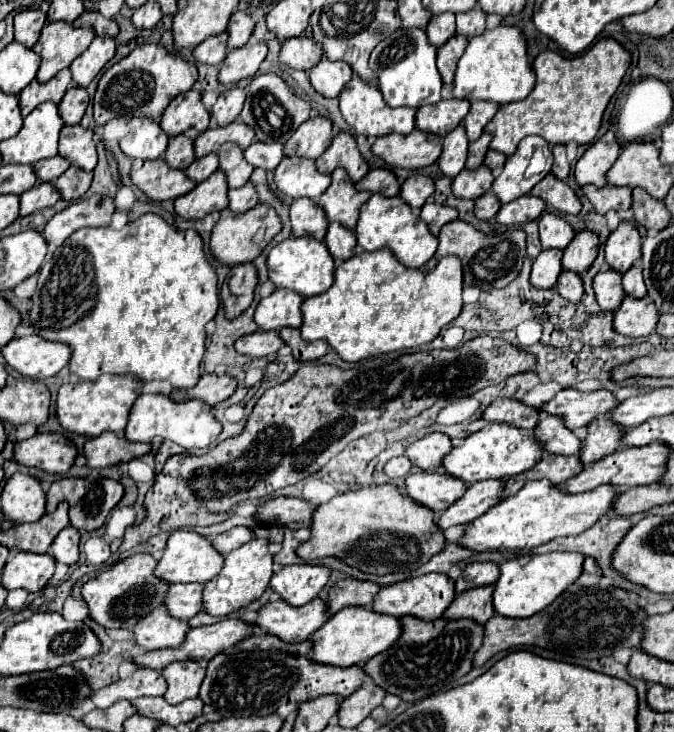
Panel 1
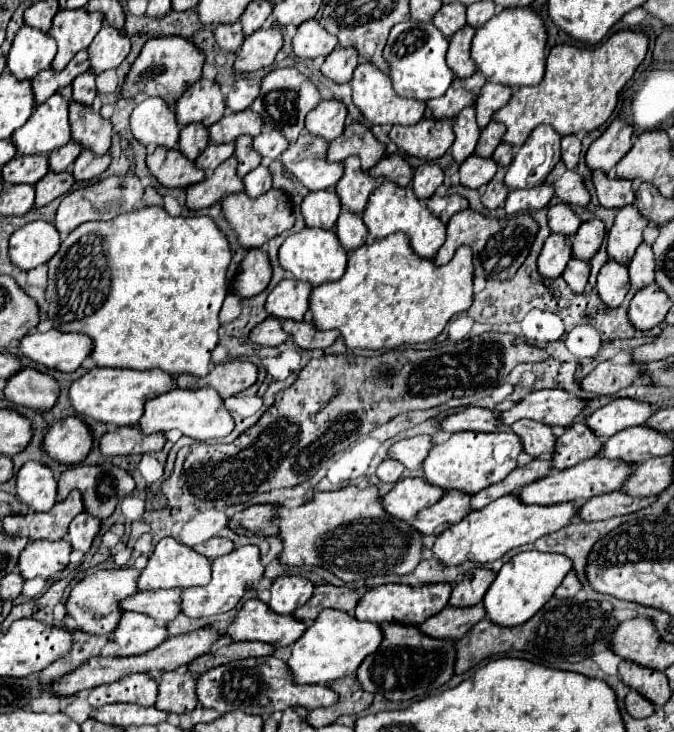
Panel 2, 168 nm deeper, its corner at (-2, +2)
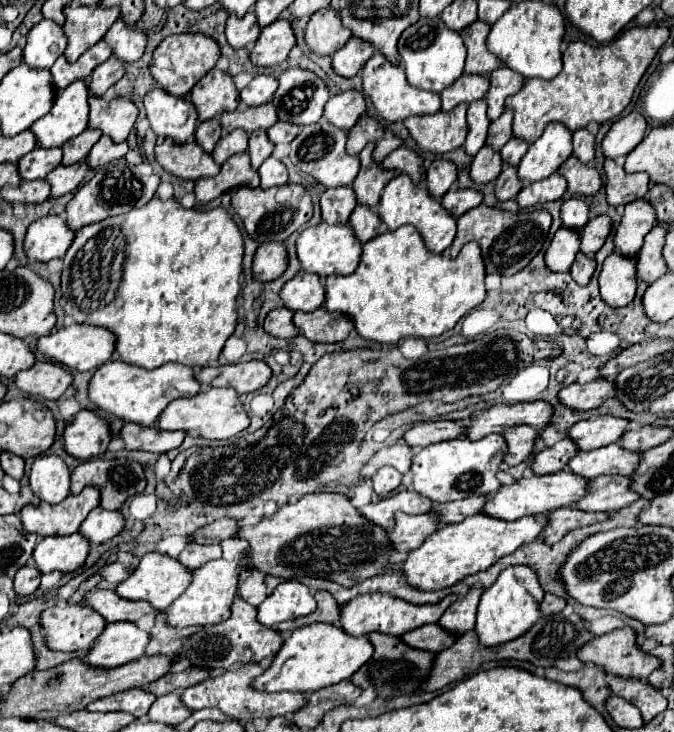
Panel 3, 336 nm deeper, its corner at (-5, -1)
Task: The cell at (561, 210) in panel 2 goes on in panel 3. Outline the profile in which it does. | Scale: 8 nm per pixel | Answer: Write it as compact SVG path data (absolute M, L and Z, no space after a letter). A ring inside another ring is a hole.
M566 198L562 204L562 226L580 230L588 222L588 204L582 198Z

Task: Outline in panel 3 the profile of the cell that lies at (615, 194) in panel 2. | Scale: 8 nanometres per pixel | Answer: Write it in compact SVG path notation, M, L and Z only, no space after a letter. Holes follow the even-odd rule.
M606 158L604 162L606 170L606 198L612 206L630 204L638 198L644 198L648 194L648 182L650 176L644 172L628 174L622 168L622 162Z

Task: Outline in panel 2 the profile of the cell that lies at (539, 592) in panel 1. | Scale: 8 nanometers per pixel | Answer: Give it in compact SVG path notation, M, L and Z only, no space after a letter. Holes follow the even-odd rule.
M523 551L517 553L509 563L501 567L495 581L483 597L487 617L497 625L509 627L529 621L555 593L565 575L573 569L571 559L561 553L541 553L541 551Z

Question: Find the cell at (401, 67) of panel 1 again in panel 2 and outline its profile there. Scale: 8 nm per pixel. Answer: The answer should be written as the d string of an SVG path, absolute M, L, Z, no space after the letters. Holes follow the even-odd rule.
M405 21L397 23L387 39L387 45L383 49L383 59L389 63L389 79L393 83L393 89L399 97L417 99L417 101L429 101L435 97L441 97L451 81L453 73L445 63L449 41L433 23L419 23L419 21Z

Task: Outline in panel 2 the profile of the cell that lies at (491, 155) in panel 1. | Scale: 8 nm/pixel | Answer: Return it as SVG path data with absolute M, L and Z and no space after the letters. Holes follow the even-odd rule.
M499 143L499 147L495 149L493 153L493 161L499 165L499 167L509 167L509 163L513 161L513 147L507 145L507 143Z

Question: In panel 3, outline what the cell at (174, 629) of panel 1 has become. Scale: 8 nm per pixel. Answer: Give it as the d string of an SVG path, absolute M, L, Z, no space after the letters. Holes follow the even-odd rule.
M114 622L104 628L86 654L86 664L92 668L116 668L138 660L150 642L148 632L132 622Z

